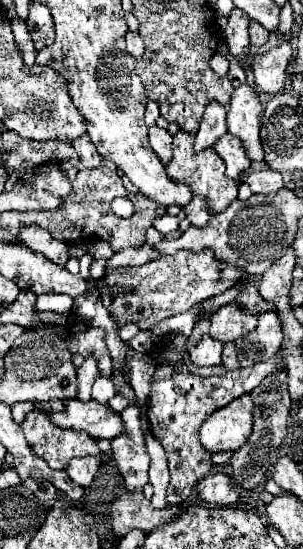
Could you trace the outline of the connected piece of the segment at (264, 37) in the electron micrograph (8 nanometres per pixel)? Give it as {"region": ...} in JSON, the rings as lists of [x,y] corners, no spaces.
{"region":[[[256,21],[250,23],[250,43],[252,45],[264,45],[268,41],[268,37],[270,37],[270,33],[260,23],[256,23]]]}

